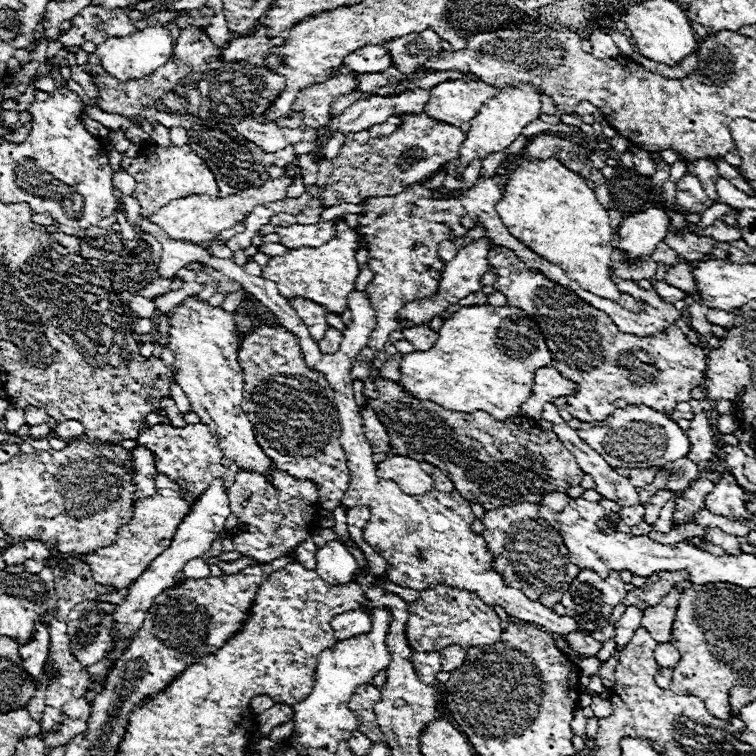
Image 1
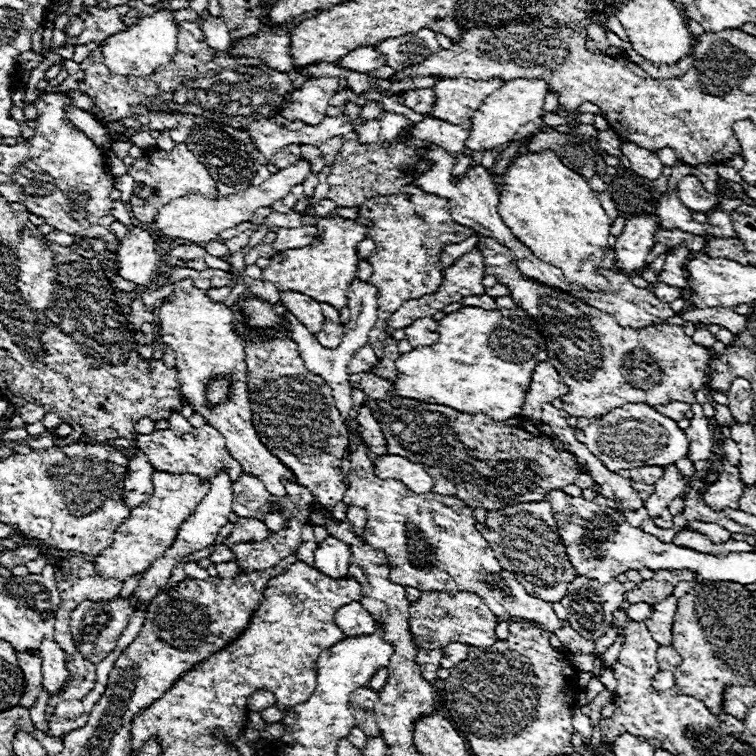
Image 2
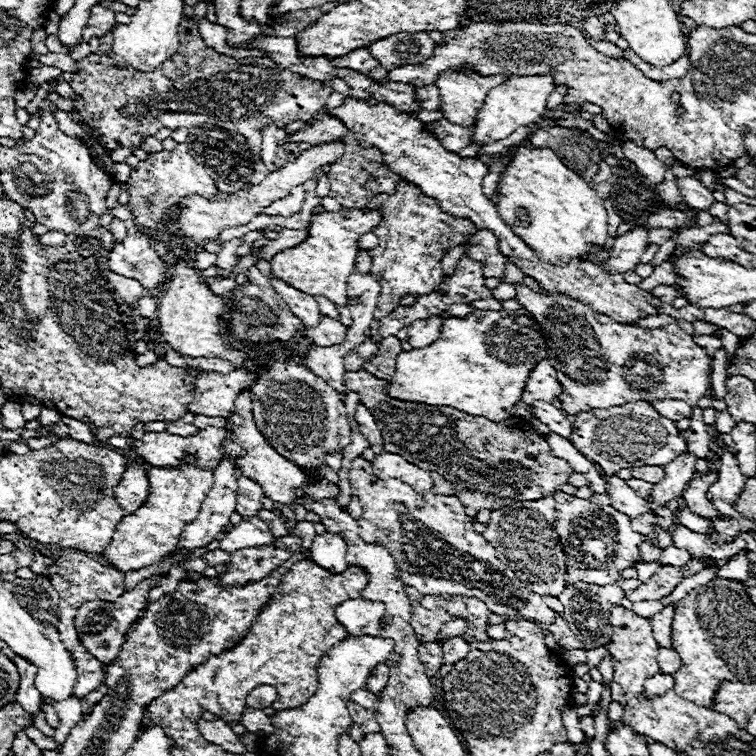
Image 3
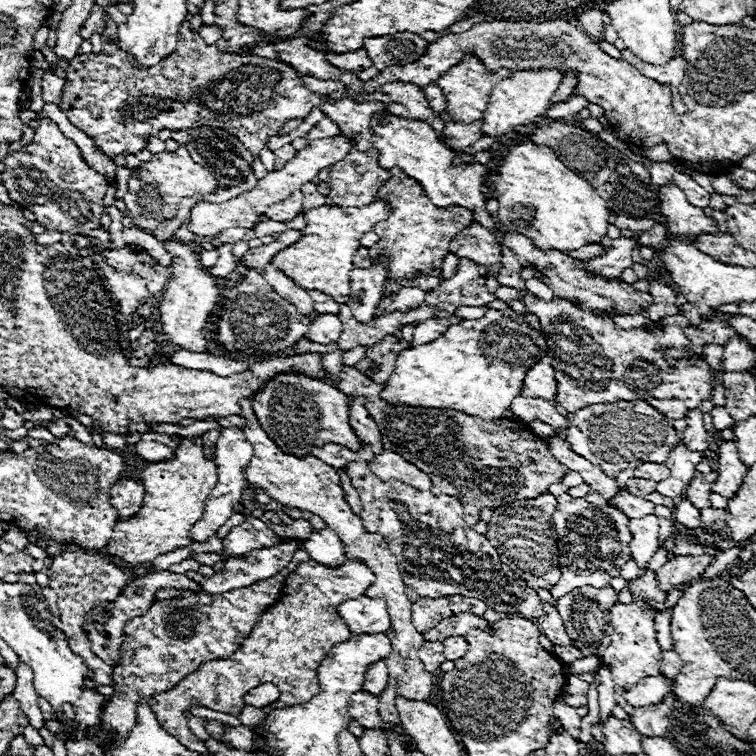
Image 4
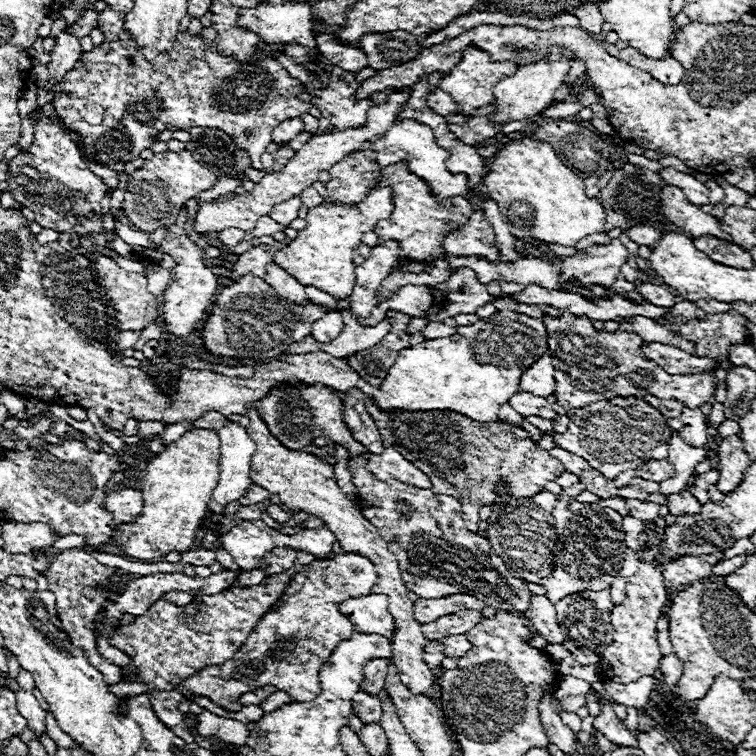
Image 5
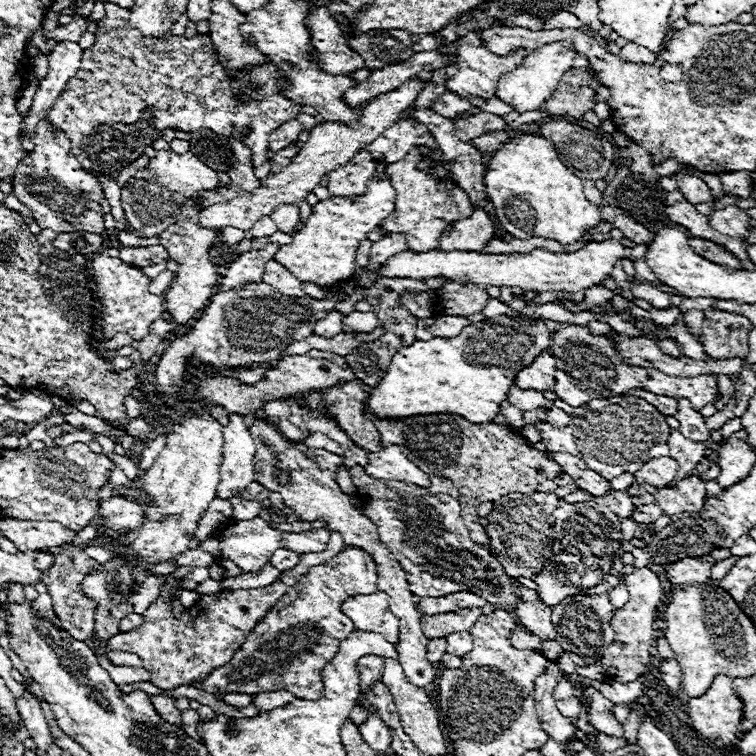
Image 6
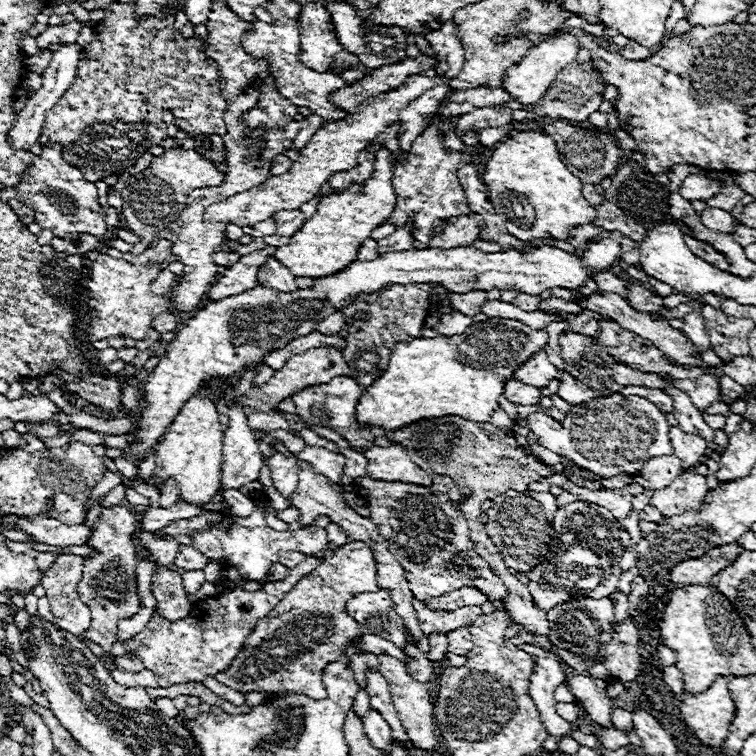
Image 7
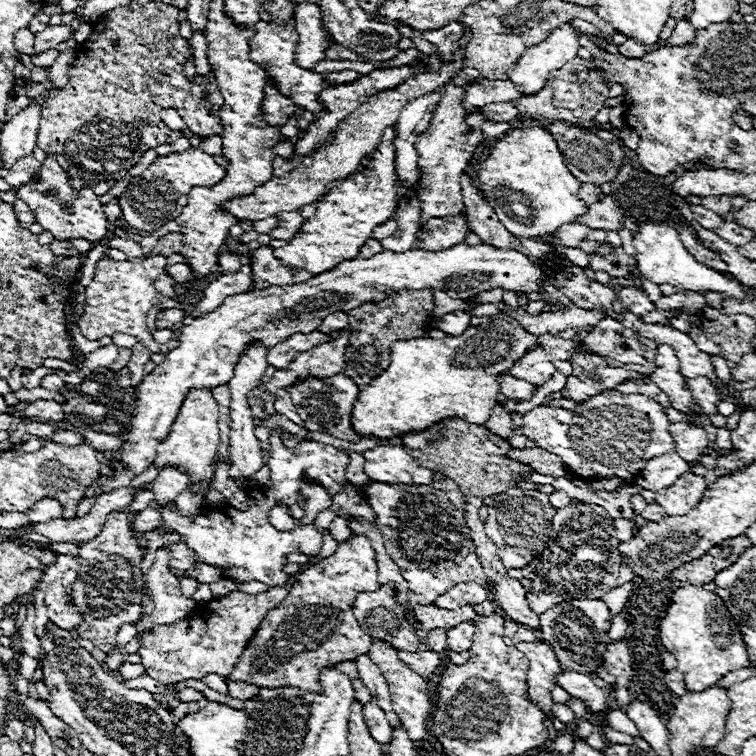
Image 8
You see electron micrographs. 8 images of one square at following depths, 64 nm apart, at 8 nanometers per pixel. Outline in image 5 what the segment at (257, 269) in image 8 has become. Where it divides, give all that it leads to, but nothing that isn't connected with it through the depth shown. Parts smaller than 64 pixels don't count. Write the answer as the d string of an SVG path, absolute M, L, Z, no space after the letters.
M268 264L266 266L266 276L264 280L276 288L276 292L286 298L286 300L294 300L296 304L308 304L308 296L304 292L304 286L298 284L298 280L294 280L286 270L282 270L280 266L276 264Z

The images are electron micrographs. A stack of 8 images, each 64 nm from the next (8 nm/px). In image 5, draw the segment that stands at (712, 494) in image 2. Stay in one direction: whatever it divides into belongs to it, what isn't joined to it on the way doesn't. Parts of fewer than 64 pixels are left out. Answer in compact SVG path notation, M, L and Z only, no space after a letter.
M730 436L720 440L718 446L718 470L720 470L720 478L716 482L716 488L722 494L732 492L744 478L746 468L752 464L746 456L746 452L742 450L742 440L738 436Z

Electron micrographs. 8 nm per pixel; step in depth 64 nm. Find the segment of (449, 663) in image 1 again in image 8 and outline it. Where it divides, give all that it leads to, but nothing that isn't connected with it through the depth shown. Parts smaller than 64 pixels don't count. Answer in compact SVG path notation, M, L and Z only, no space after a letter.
M464 622L448 630L448 650L450 652L466 652L472 646L474 622Z

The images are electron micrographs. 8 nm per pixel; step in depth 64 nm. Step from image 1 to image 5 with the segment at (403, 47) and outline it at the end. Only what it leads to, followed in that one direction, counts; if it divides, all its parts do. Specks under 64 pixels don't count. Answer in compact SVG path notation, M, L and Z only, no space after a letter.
M388 32L370 34L360 40L360 50L368 56L368 66L374 70L384 70L414 60L420 52L418 36L410 32Z

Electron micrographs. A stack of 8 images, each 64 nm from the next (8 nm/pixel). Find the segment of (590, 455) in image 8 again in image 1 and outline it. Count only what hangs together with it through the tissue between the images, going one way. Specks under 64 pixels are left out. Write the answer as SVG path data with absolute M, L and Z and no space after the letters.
M626 406L618 408L612 416L602 422L580 422L578 436L590 444L612 468L654 468L684 458L690 452L690 442L684 430L668 416L648 406Z

